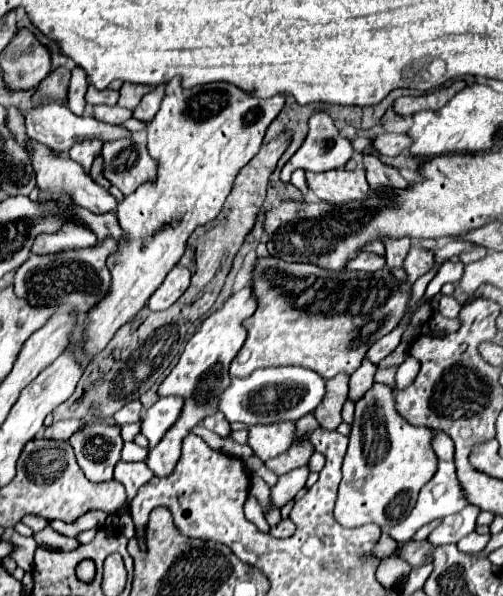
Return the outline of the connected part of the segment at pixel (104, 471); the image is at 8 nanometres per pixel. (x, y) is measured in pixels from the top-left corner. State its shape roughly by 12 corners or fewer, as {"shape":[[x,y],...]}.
{"shape":[[95,418],[69,444],[91,482],[107,482],[123,448],[119,426]]}

